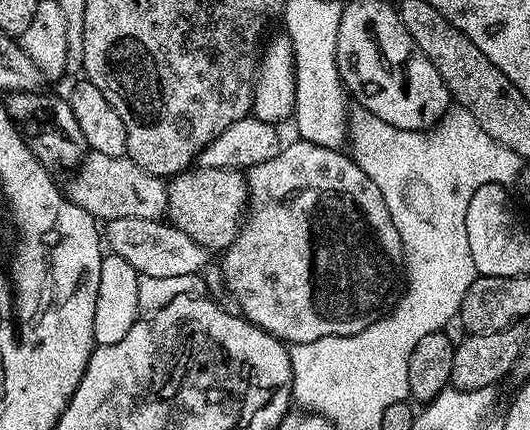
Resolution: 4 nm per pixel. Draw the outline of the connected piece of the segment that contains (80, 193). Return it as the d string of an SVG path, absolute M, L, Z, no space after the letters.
M90 150L71 178L74 179L64 186L66 197L96 220L110 222L125 217L152 220L161 219L166 214L167 183L155 174L144 172L144 168L140 168L140 164L133 162L129 156L117 158Z

